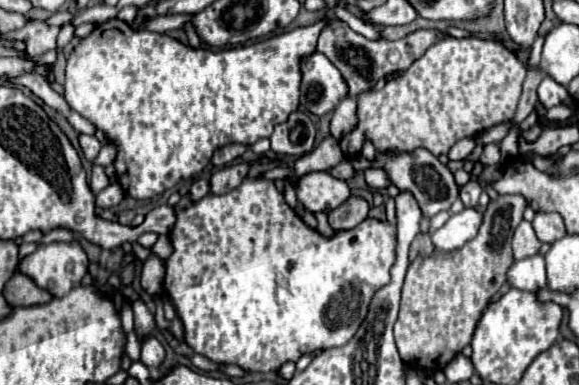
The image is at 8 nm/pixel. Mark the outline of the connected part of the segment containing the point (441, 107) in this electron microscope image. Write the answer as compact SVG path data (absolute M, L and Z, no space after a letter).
M542 36L536 40L534 50L528 58L528 64L512 58L512 54L498 42L478 40L478 38L444 38L432 44L422 58L418 58L402 76L384 84L382 90L368 92L358 96L358 126L354 132L346 134L340 140L342 152L346 156L358 156L362 148L362 140L370 138L376 150L414 150L426 148L434 156L446 154L458 140L466 136L476 136L482 130L496 126L500 122L512 120L518 108L522 82L526 74L534 68L540 68L542 54Z

